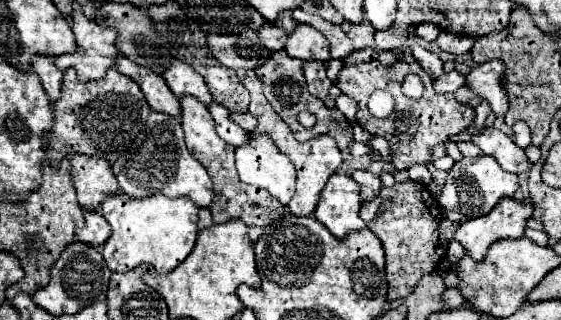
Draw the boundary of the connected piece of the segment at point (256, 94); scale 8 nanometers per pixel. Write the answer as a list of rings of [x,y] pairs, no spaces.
[[[240,71],[240,81],[246,85],[246,89],[250,91],[250,107],[248,113],[252,113],[258,119],[258,127],[254,131],[250,131],[250,137],[258,137],[258,135],[270,135],[270,139],[274,141],[274,145],[278,147],[278,151],[282,151],[286,157],[290,157],[290,161],[296,167],[298,173],[298,181],[296,181],[296,193],[294,193],[294,203],[288,203],[287,207],[294,215],[310,215],[318,203],[320,191],[324,189],[328,177],[332,173],[336,173],[336,169],[342,163],[342,153],[336,145],[334,139],[326,137],[326,135],[318,135],[306,143],[298,143],[294,139],[294,135],[290,133],[290,127],[280,119],[278,113],[272,111],[268,99],[262,95],[262,83],[258,79],[258,75],[254,71]]]

